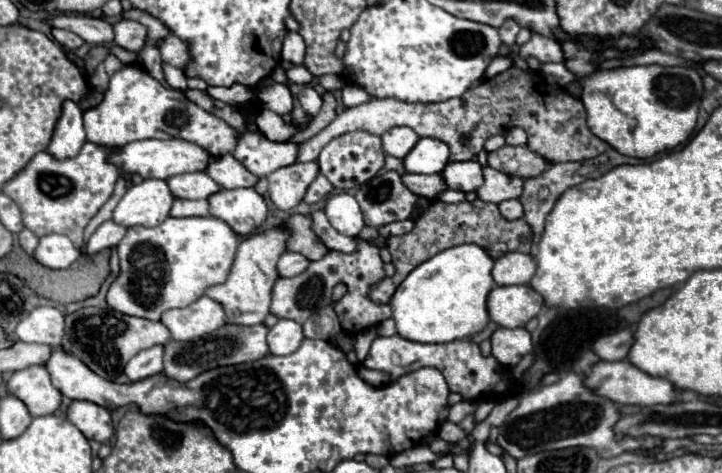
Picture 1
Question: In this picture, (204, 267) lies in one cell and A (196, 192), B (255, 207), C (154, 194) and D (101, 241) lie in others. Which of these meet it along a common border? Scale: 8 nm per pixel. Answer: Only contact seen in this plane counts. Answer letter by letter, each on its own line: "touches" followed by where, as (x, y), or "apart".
A: apart
B: touches (227, 224)
C: touches (148, 226)
D: touches (122, 238)

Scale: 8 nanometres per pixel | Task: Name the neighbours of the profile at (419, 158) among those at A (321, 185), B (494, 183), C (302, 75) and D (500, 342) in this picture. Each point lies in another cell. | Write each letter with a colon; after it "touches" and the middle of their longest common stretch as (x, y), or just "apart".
A: apart
B: apart
C: apart
D: apart

